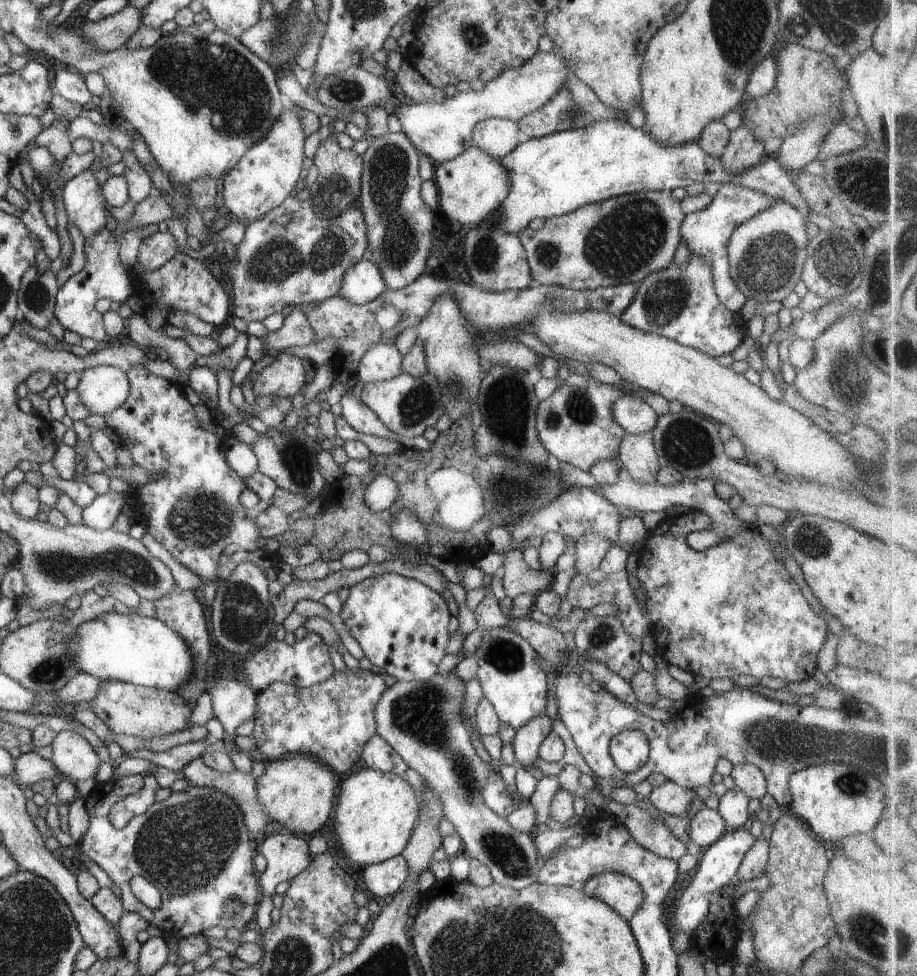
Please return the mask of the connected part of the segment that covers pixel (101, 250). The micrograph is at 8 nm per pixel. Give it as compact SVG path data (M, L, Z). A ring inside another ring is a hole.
M108 226L98 230L96 238L86 242L85 252L87 261L78 274L69 278L55 296L55 320L58 320L64 330L72 330L81 338L92 338L96 342L108 341L104 328L103 314L94 308L94 303L100 298L111 301L126 301L132 294L133 279L129 271L120 263L119 242L116 241L114 232ZM110 234L109 241L104 237Z

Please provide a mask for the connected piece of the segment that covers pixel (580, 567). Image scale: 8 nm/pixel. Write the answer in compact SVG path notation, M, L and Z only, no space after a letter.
M589 533L580 537L575 542L577 572L585 575L594 569L598 569L612 545L608 539L600 534Z

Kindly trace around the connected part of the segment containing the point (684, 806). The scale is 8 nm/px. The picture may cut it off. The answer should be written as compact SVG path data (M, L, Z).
M667 780L658 787L647 789L646 797L659 812L686 817L694 800L694 794L695 791L692 789L688 790L674 781Z

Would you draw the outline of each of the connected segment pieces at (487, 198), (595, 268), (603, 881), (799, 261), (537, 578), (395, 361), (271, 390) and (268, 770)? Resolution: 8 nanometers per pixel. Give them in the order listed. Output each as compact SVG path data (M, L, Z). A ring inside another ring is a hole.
M472 145L460 156L440 163L434 170L433 179L437 188L437 202L443 219L462 229L483 225L509 193L510 181L500 159L492 158Z
M640 191L639 193L630 193L629 195L609 198L608 200L599 203L587 204L573 210L571 213L546 219L545 226L542 229L538 231L526 229L524 231L520 231L517 234L517 237L520 239L520 242L526 251L526 262L529 264L531 278L534 280L534 284L566 287L568 290L572 289L573 291L593 291L600 287L611 287L630 283L639 285L649 274L663 271L670 263L673 262L674 254L676 254L676 248L680 246L680 229L682 221L685 218L686 215L681 209L681 202L673 199L669 192Z
M604 872L588 879L580 890L612 907L625 921L629 921L644 904L641 886L629 876Z
M780 199L737 226L727 242L730 278L757 304L781 302L801 280L807 255L806 220L800 210Z
M511 549L503 560L502 586L506 596L512 600L520 594L536 597L537 594L551 588L554 582L554 572L532 569L524 561L522 554L519 550Z
M377 343L369 348L356 368L362 384L392 380L401 373L403 356L394 345Z
M285 351L275 355L275 360L261 370L253 382L253 393L268 395L277 401L279 398L292 398L298 394L306 382L306 371L314 363L310 359L301 359Z
M295 754L290 760L282 758L265 766L263 774L256 778L257 797L271 821L282 824L296 835L310 838L330 820L338 793L336 777L335 772L316 757Z

